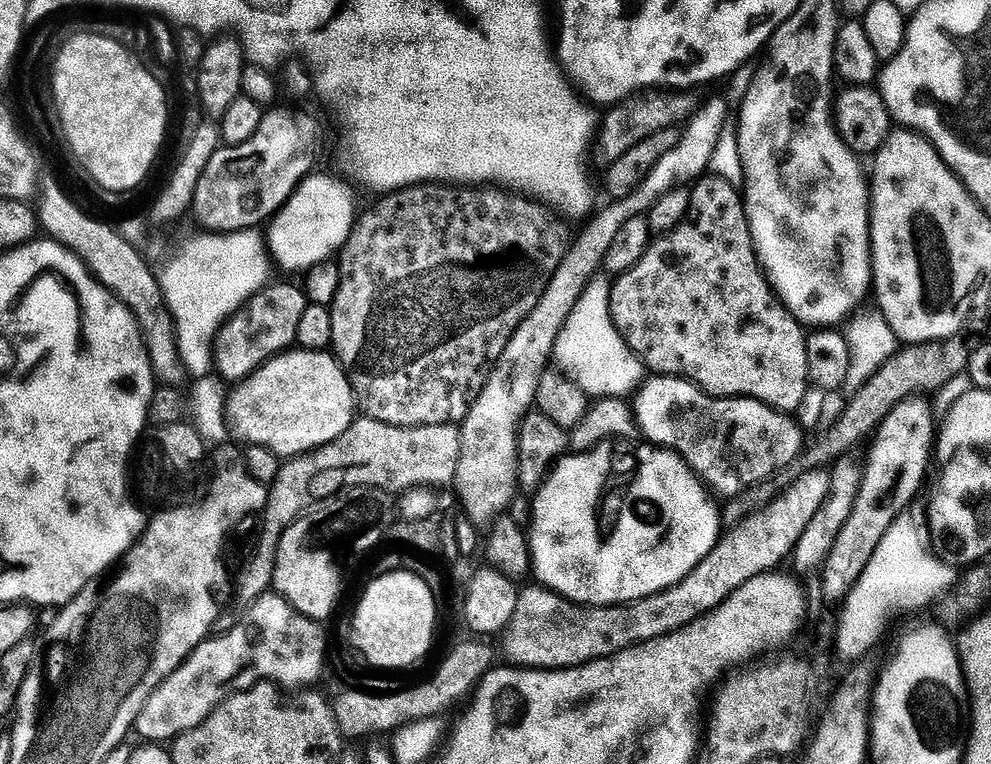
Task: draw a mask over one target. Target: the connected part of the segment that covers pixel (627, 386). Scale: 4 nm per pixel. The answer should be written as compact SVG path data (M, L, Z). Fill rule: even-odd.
M607 283L589 284L584 296L578 298L570 318L566 318L564 328L556 339L554 360L557 365L562 362L562 358L568 356L568 346L574 346L578 338L590 338L590 354L574 354L573 381L583 392L588 393L589 397L624 398L641 387L646 369L612 320L612 289Z

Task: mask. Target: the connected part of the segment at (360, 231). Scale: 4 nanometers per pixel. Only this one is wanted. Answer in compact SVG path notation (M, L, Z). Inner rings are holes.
M416 184L412 188L400 188L397 192L381 195L377 200L380 201L373 208L368 208L365 212L363 209L359 213L358 219L353 223L352 233L348 235L348 241L338 253L340 281L338 294L330 306L334 322L331 351L340 361L340 367L347 372L357 409L367 419L403 428L456 424L463 421L473 402L482 394L488 375L492 373L498 358L502 358L502 350L506 350L518 326L522 326L534 306L538 306L544 287L560 265L561 253L552 252L552 244L532 209L533 201L508 190L497 190L492 186L477 190L472 186Z

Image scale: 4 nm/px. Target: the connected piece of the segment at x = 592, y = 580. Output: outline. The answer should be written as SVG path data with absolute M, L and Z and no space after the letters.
M605 442L591 450L579 454L568 454L548 473L548 478L539 492L535 493L532 504L532 534L530 532L530 549L532 551L532 572L539 583L558 593L571 594L580 604L629 604L631 600L641 600L658 594L667 588L673 588L678 582L688 577L701 562L714 550L722 535L722 508L712 501L713 493L706 487L704 480L677 452L651 443L641 443L641 448L633 452L616 452L616 444Z

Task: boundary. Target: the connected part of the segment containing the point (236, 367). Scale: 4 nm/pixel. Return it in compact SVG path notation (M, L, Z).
M269 283L221 327L214 341L215 371L225 381L239 382L252 372L257 372L273 356L289 351L296 344L298 325L308 306L308 297L299 283Z

